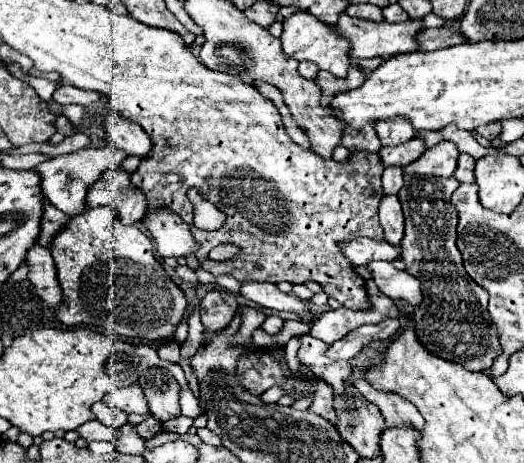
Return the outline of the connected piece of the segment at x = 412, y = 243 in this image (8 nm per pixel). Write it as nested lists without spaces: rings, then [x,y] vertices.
[[[437,178],[435,182],[419,182],[403,186],[397,194],[405,214],[405,238],[401,242],[401,258],[405,270],[421,282],[423,300],[413,308],[417,338],[433,354],[461,362],[467,370],[489,370],[499,356],[501,346],[493,322],[487,312],[487,290],[469,278],[463,268],[461,252],[457,250],[457,210],[451,204],[451,194],[459,182],[455,178]]]

